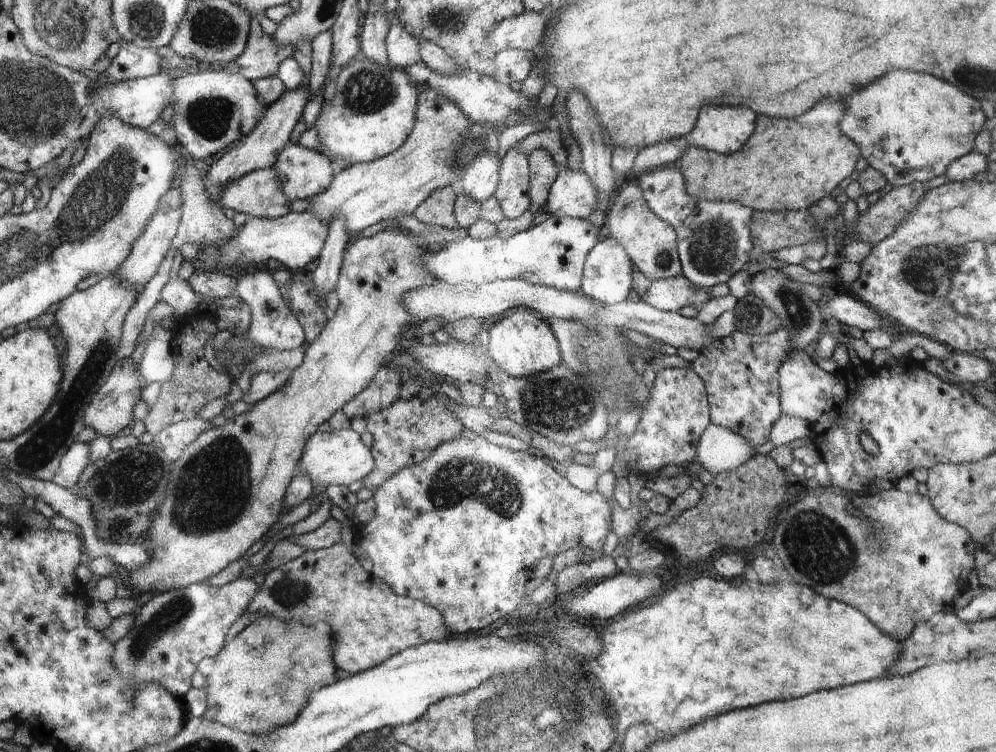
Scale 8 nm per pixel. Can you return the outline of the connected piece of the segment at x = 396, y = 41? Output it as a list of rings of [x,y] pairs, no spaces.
[[[392,22],[386,39],[390,64],[406,70],[422,61],[419,42],[420,40],[407,33],[399,22]]]

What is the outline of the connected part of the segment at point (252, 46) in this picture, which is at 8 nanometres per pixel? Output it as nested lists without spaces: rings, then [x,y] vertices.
[[[252,16],[250,38],[242,55],[231,64],[220,65],[227,72],[240,73],[255,81],[271,77],[279,71],[279,63],[292,57],[292,45],[280,45],[260,26],[259,19]]]

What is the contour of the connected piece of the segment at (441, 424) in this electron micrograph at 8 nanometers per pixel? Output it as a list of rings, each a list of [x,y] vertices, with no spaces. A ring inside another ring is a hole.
[[[435,393],[426,399],[418,396],[410,400],[400,398],[388,408],[368,414],[366,424],[368,432],[373,436],[372,456],[375,468],[361,480],[360,486],[378,488],[401,468],[420,464],[427,459],[440,443],[460,437],[465,426],[451,413],[454,404],[456,402],[446,393]]]

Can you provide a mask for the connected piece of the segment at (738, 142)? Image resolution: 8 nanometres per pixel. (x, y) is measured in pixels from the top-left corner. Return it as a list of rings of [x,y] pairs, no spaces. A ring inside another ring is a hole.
[[[708,106],[700,112],[700,124],[692,132],[690,146],[708,151],[736,152],[754,132],[756,114],[746,106]]]

